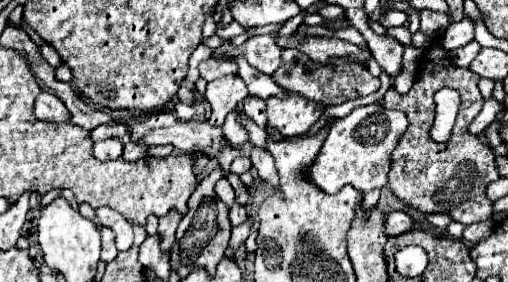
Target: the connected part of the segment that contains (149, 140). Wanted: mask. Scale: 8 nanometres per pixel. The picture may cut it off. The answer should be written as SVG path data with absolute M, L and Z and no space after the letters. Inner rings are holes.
M156 113L148 121L144 121L144 123L130 125L130 131L132 131L132 139L134 141L142 141L146 145L166 145L166 143L172 143L180 151L188 151L188 153L202 151L204 155L214 155L214 157L220 159L220 165L224 169L225 177L230 173L229 168L232 161L236 157L242 157L242 151L240 149L230 147L222 139L222 127L214 127L208 121L180 121L172 113Z

